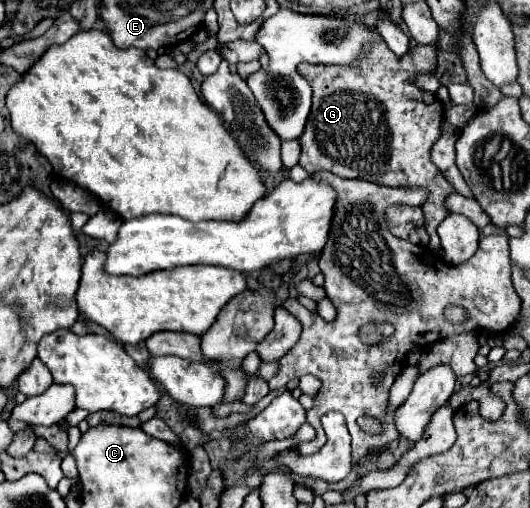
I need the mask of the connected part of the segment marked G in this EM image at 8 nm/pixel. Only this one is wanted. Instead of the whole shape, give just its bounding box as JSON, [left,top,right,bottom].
[300,27,454,251]

